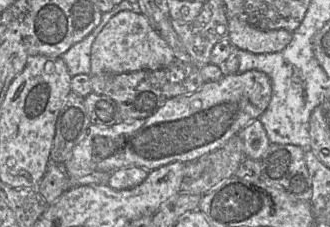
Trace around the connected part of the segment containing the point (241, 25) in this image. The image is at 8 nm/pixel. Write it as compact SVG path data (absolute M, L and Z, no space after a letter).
M229 18L229 39L240 50L254 54L280 52L292 40L293 32L285 29L261 30L238 18Z

